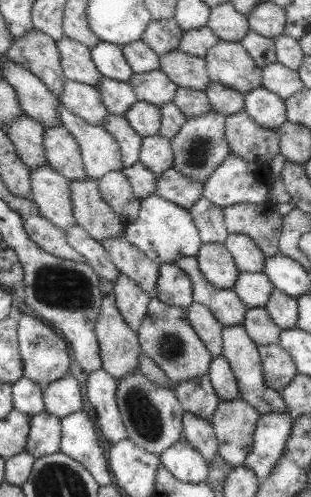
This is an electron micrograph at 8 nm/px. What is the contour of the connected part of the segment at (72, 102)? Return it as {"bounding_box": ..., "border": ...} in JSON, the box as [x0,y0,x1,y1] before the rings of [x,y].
{"bounding_box":[60,79,110,125],"border":[[[67,79],[60,99],[63,106],[84,117],[90,124],[104,125],[110,114],[99,89],[78,80]]]}

